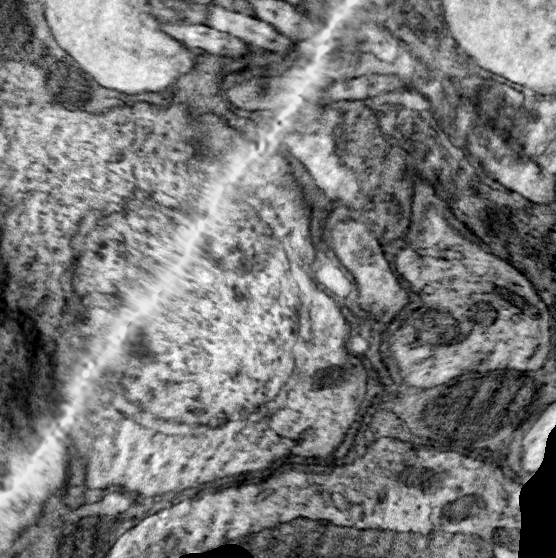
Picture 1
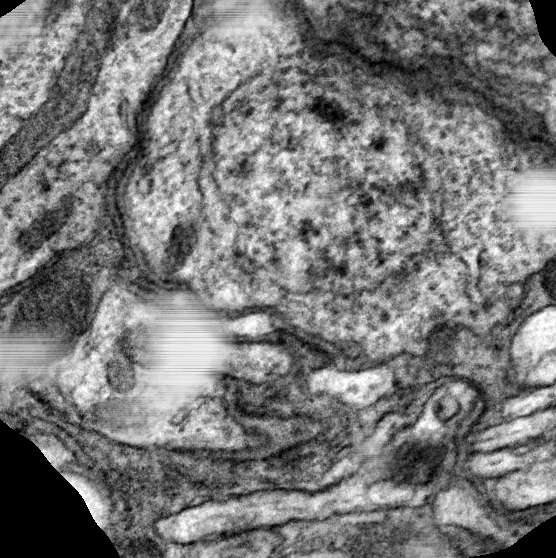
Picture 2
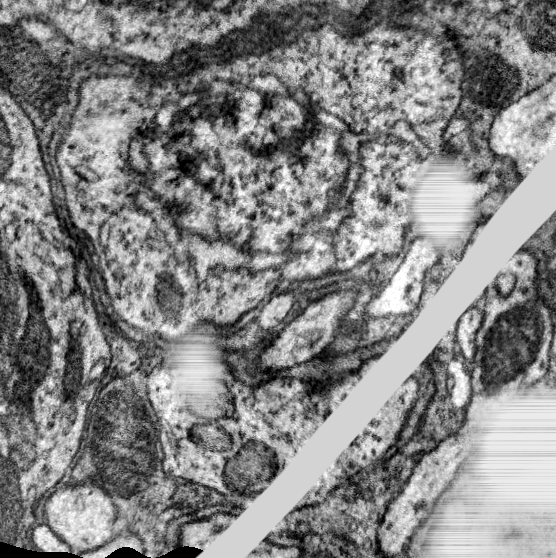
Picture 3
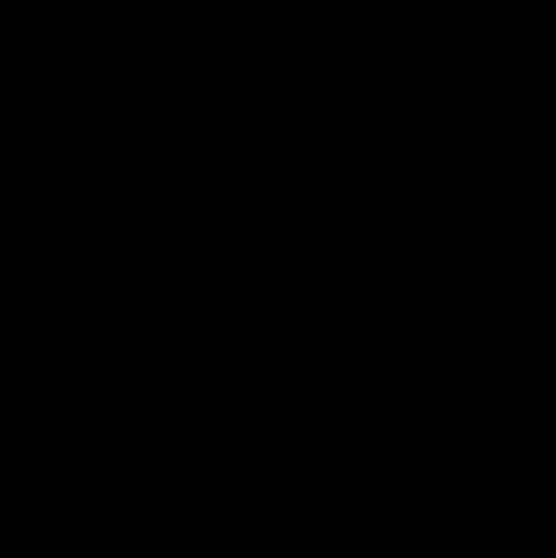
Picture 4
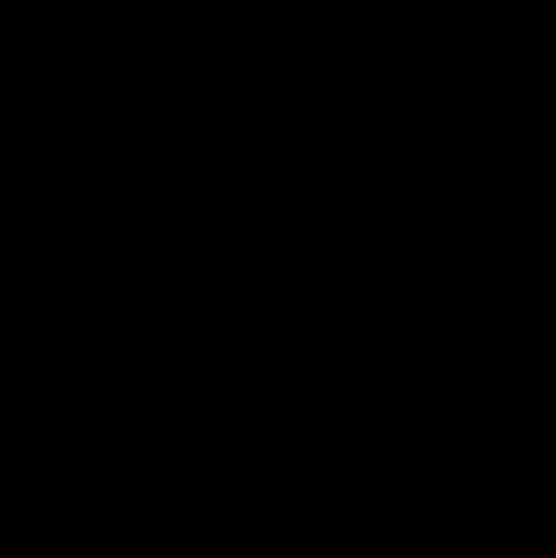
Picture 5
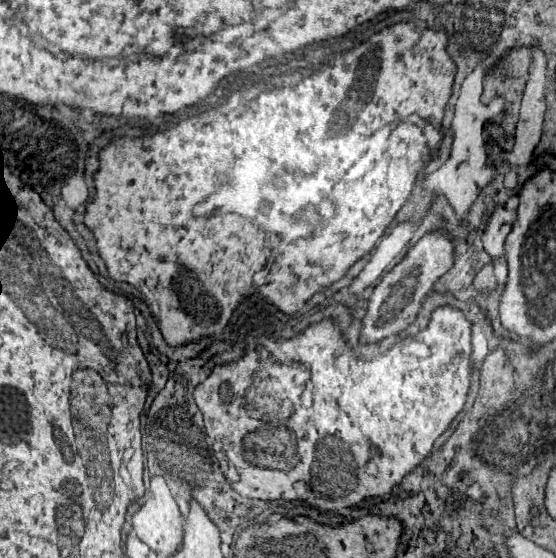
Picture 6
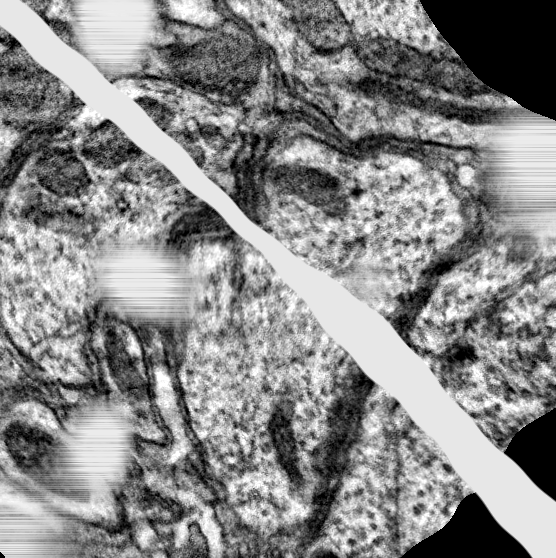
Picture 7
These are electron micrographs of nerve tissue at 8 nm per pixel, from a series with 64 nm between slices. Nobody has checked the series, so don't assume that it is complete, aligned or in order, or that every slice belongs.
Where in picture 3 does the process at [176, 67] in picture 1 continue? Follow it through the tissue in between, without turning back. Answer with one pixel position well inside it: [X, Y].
[531, 130]

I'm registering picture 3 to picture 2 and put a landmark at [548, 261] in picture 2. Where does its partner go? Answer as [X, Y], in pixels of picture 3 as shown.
[466, 82]

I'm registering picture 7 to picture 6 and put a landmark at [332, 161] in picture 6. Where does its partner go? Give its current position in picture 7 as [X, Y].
[260, 400]

